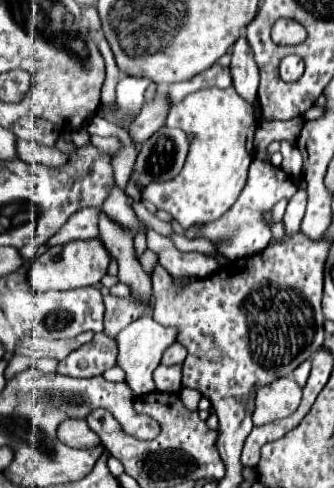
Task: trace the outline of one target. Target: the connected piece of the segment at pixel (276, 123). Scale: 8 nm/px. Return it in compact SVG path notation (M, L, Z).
M303 118L295 120L265 120L259 122L255 132L255 156L261 160L267 160L265 150L273 140L297 140L299 132L303 128Z

